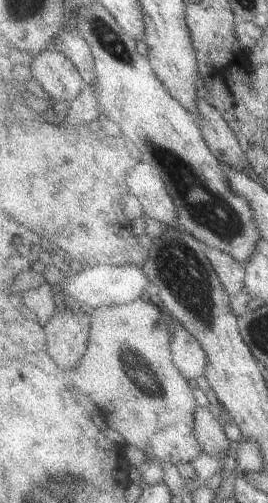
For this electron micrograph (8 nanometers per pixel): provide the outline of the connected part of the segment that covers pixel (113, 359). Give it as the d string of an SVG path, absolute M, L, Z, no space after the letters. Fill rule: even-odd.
M138 299L127 304L91 308L89 314L91 315L90 353L86 351L88 363L84 363L88 367L84 367L84 373L80 373L80 367L78 367L78 375L80 375L78 383L80 383L80 389L82 387L86 389L86 383L90 383L90 389L92 385L96 385L94 391L98 393L94 393L94 401L98 403L98 407L106 411L107 424L112 429L120 431L124 439L128 439L130 445L140 447L148 456L154 455L162 463L169 461L177 466L190 463L202 455L204 451L195 433L195 413L200 407L194 397L195 383L188 379L173 361L171 350L173 335L168 321L162 315L162 309L156 307L154 311L154 305L150 301ZM130 361L136 367L120 365L120 363L130 363ZM92 377L96 377L98 381L94 383Z

